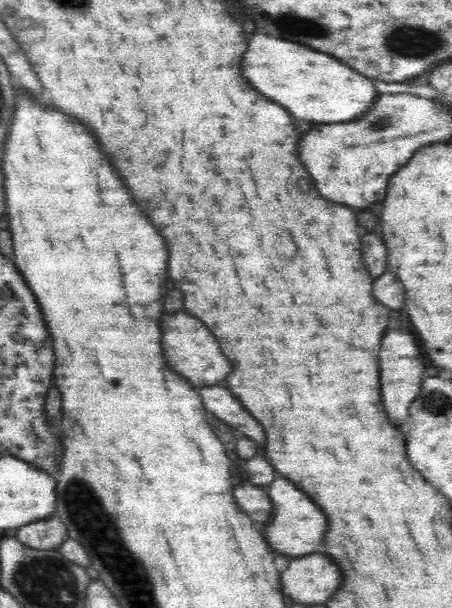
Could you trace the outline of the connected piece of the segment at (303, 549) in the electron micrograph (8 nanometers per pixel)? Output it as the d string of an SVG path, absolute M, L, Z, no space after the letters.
M275 478L267 485L268 496L271 497L271 520L267 524L267 542L271 544L271 550L277 550L281 554L289 556L303 556L317 552L319 544L323 542L323 534L327 534L327 518L323 518L323 512L313 506L311 498L303 494L301 490L295 490L287 478Z

